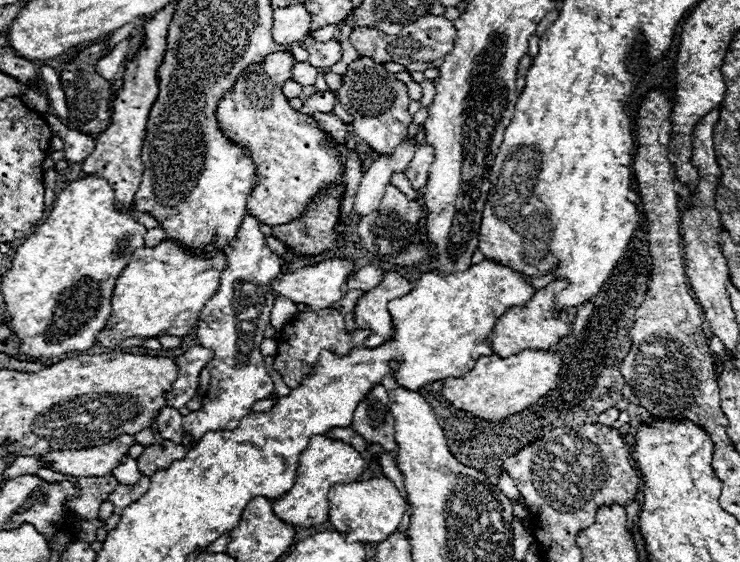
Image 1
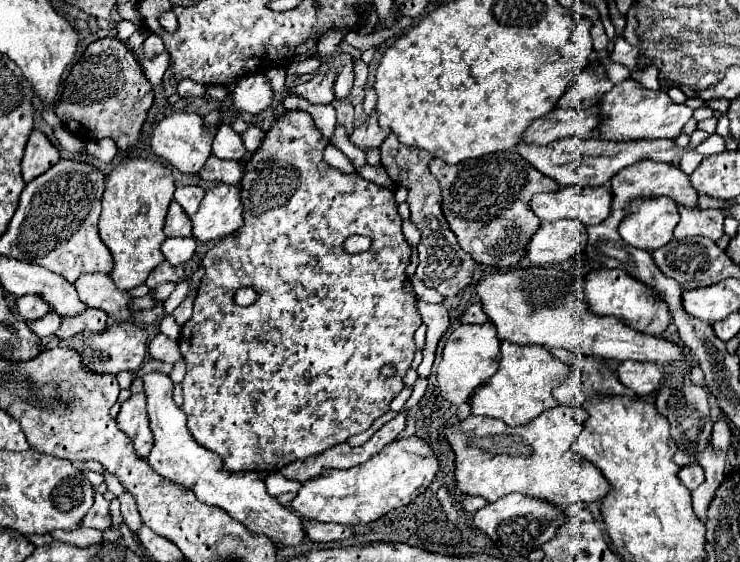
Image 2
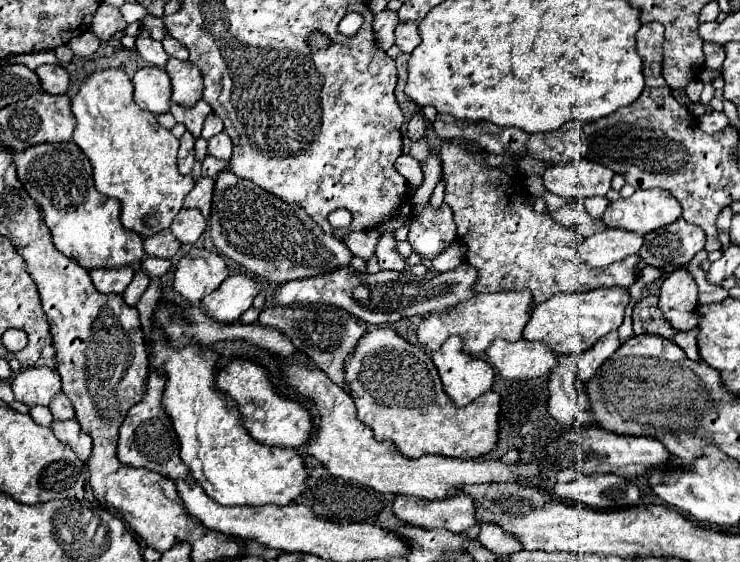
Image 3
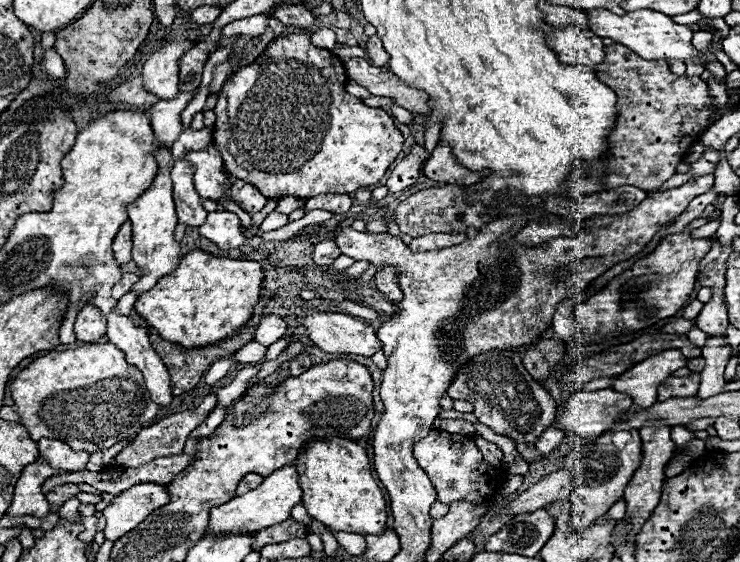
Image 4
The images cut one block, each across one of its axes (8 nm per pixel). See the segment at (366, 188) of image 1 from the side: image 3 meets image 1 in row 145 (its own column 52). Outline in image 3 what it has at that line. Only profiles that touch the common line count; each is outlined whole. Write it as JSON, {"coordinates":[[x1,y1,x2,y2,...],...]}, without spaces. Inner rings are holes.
{"coordinates":[[58,394,58,398,54,398,50,402,50,410,54,414,54,420,72,420,74,418,74,408,64,394]]}

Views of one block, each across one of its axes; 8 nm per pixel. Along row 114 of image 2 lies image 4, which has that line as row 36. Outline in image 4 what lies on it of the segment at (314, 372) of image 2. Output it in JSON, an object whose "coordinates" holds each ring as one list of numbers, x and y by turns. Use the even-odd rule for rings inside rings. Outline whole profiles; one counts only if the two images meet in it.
{"coordinates":[[298,30,294,34,288,36,280,36,278,40,274,40,252,64,238,68,228,82,224,84,224,88,218,92,218,102,214,106,216,112,216,124,214,124,214,144,220,148,220,154,224,158,224,168,230,172,230,176,234,178,242,178,250,184,254,184,266,198,282,198,282,196,296,196,296,198,312,198,318,194,352,194,358,188,366,188,376,184,384,172,388,170,388,166,394,162,394,158,398,156,398,152,402,150,402,134,400,130,394,126,394,120,390,114,386,114,380,108,368,108,360,98,352,96,346,92,344,86,344,78,346,78,346,70,342,60,324,48,318,48,310,42,310,32,308,30]]}

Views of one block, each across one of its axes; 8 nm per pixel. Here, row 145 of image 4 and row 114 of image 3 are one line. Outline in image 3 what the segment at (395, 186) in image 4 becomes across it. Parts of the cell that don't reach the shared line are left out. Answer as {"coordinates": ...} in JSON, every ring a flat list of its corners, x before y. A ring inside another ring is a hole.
{"coordinates":[[414,114,414,118,408,122,408,138,410,140,418,140,418,138,424,138,424,128,426,128,426,122,420,114]]}

